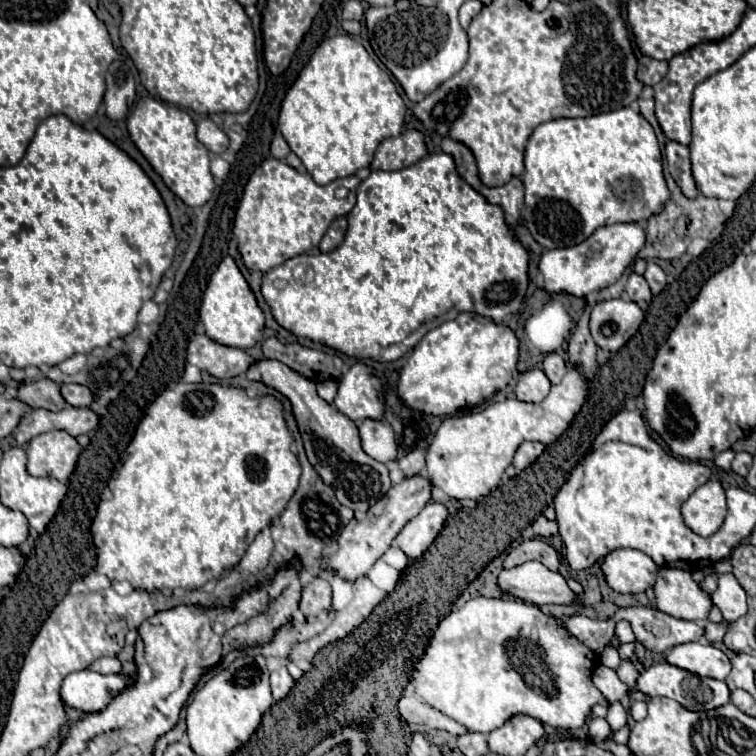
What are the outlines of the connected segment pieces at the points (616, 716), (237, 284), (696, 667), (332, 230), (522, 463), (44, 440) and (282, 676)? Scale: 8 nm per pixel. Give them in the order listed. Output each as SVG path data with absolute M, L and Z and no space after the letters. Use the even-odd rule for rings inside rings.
M613 703L609 707L609 713L607 713L607 723L611 725L611 731L619 731L625 723L627 723L627 711L621 707L621 703Z
M225 257L217 271L211 275L207 291L203 295L203 303L199 309L199 319L205 325L205 333L213 337L215 341L221 341L223 345L233 345L239 349L249 349L253 347L259 339L263 339L263 325L265 325L265 315L261 307L257 305L257 299L243 277L241 269L237 267L233 257Z
M683 643L673 647L665 661L687 669L689 673L695 673L699 677L711 677L711 679L725 679L731 671L729 657L711 643Z
M345 217L335 219L335 221L331 223L331 227L327 229L325 237L321 239L321 245L319 245L321 253L329 253L329 251L337 249L337 247L343 243L345 233L347 233L347 219L345 219Z
M525 441L517 453L515 453L515 459L513 459L513 465L517 471L523 471L525 467L529 467L531 463L535 463L535 459L543 453L545 445L543 443L533 443L533 441Z
M49 431L27 445L27 469L33 477L53 477L67 483L83 447L67 431Z
M281 667L281 669L277 669L277 671L271 673L271 691L273 691L273 699L275 701L285 699L287 693L293 689L293 685L295 685L295 681L289 675L287 667Z

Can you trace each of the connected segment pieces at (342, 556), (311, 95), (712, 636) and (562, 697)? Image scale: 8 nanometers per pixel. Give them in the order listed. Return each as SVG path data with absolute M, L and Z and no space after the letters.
M423 475L405 477L401 483L393 485L385 497L381 497L371 509L369 517L365 519L353 519L339 537L339 553L335 553L327 565L329 571L339 573L341 577L355 581L369 573L373 563L391 547L397 533L403 529L403 525L413 519L429 501L431 501L431 481Z
M349 35L329 37L315 49L287 91L279 113L279 129L285 141L319 185L369 167L379 143L399 135L403 121L405 103L395 83Z
M727 621L707 623L707 625L705 625L705 637L707 637L711 643L721 643L721 641L723 641L723 635L727 633L727 629L729 629Z
M475 597L439 621L423 655L413 665L409 683L427 705L453 717L467 731L491 733L513 713L529 713L541 723L561 729L579 729L585 725L595 703L607 705L605 697L591 683L597 665L599 657L573 639L559 619L547 617L537 605L515 599Z

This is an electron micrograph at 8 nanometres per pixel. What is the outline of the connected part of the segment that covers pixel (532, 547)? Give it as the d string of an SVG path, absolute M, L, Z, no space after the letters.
M521 541L517 547L513 547L507 553L503 567L515 567L525 561L541 561L545 567L549 567L553 571L559 569L557 551L551 545L547 545L545 541Z

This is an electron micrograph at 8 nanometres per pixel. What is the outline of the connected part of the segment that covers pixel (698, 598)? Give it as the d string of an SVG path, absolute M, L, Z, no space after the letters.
M659 569L655 585L653 585L653 595L655 595L659 611L663 611L671 617L687 619L687 621L705 621L707 613L713 605L709 595L691 579L691 573L683 571L683 569Z

